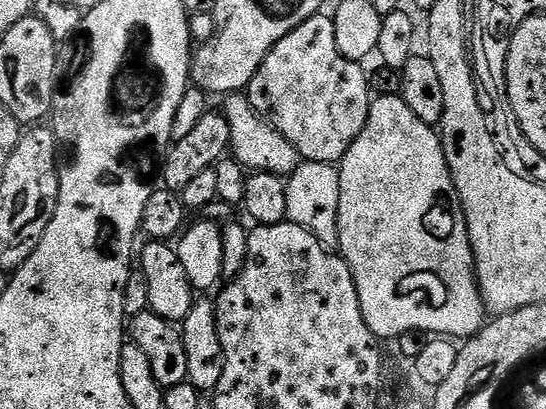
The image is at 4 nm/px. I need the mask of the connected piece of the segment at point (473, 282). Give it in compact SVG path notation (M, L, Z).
M399 95L381 97L378 101L376 98L369 106L369 114L363 131L359 131L355 143L351 143L351 147L341 158L337 174L339 175L337 249L355 279L359 307L363 311L363 319L374 337L396 339L403 333L420 333L446 339L458 339L457 337L468 339L478 333L487 320L487 314L485 305L481 301L481 293L477 289L477 279L473 267L473 249L469 246L469 232L465 227L465 216L461 213L460 204L455 203L457 188L453 186L453 176L441 146L438 130L432 125L423 123L423 119L419 119L415 115L415 111L411 111L411 107L407 107L407 103Z

